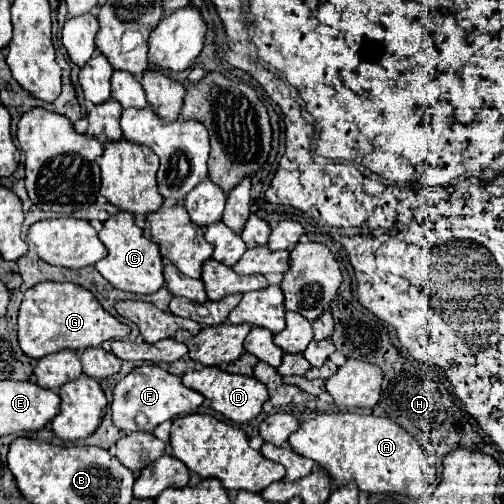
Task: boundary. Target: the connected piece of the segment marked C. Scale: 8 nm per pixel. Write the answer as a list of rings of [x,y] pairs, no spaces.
[[[117,212],[113,214],[99,232],[101,242],[109,250],[109,254],[95,264],[95,268],[107,278],[115,288],[137,292],[137,294],[151,294],[157,292],[163,286],[163,264],[157,244],[153,244],[149,238],[143,236],[143,230],[135,226],[135,220],[129,212]]]

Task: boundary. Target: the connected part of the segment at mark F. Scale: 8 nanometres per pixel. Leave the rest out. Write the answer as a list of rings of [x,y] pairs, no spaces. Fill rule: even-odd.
[[[141,364],[133,368],[121,382],[117,382],[113,390],[113,402],[111,402],[111,412],[113,412],[113,424],[125,432],[151,432],[157,424],[195,412],[205,396],[199,392],[193,392],[185,384],[181,384],[181,376],[169,374],[167,370],[155,366],[155,364]]]

